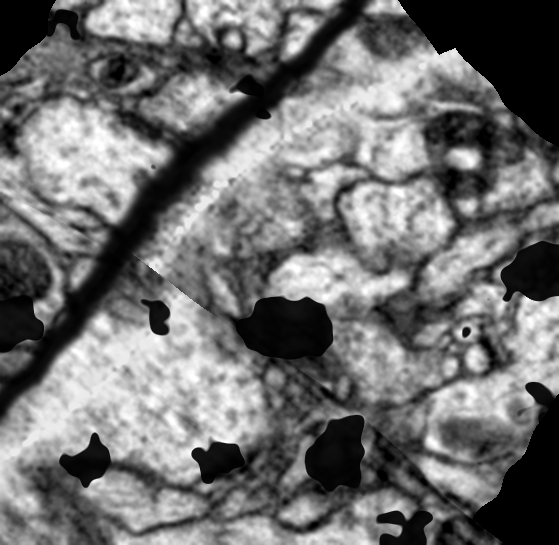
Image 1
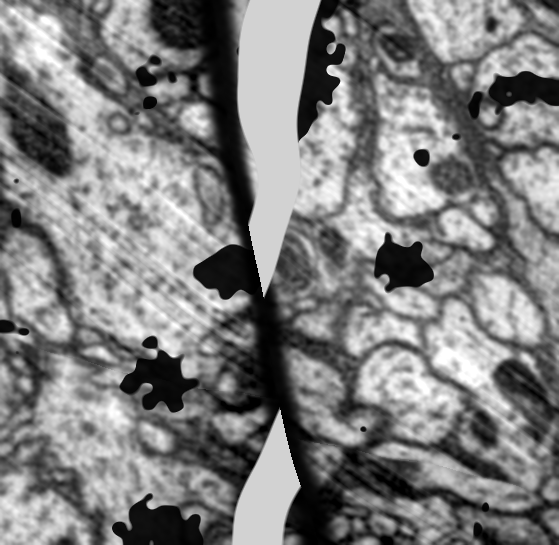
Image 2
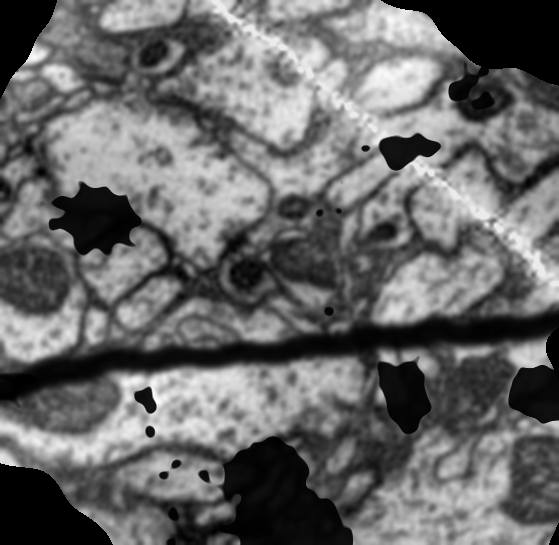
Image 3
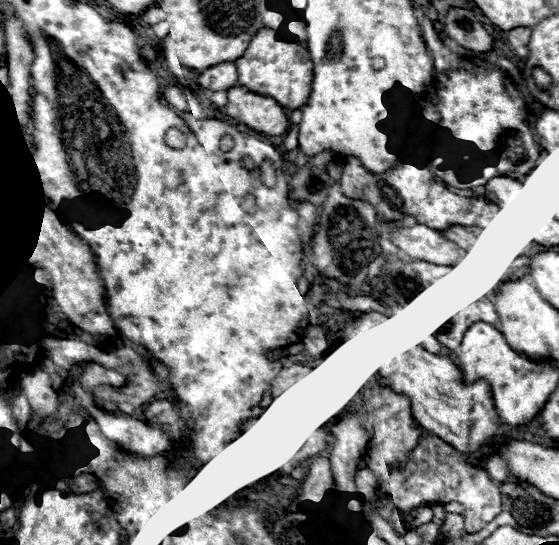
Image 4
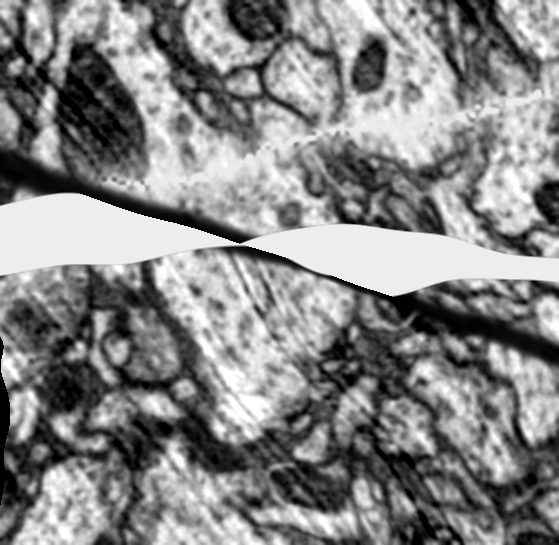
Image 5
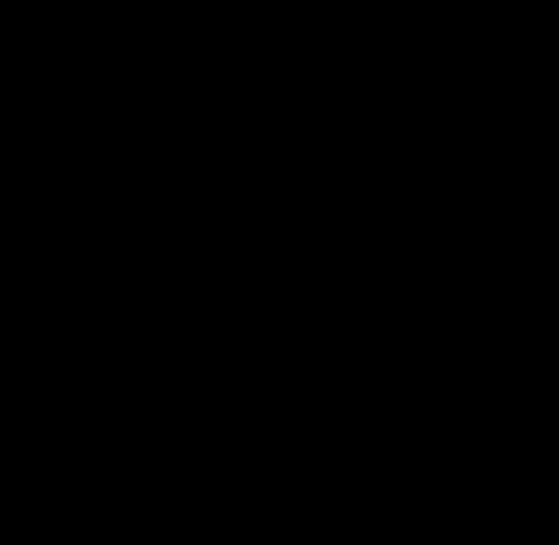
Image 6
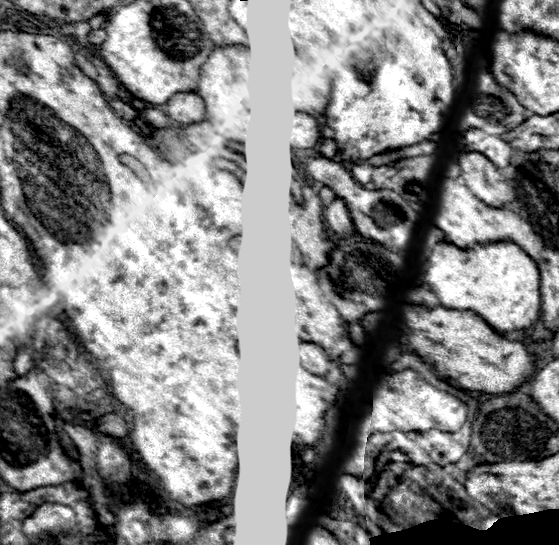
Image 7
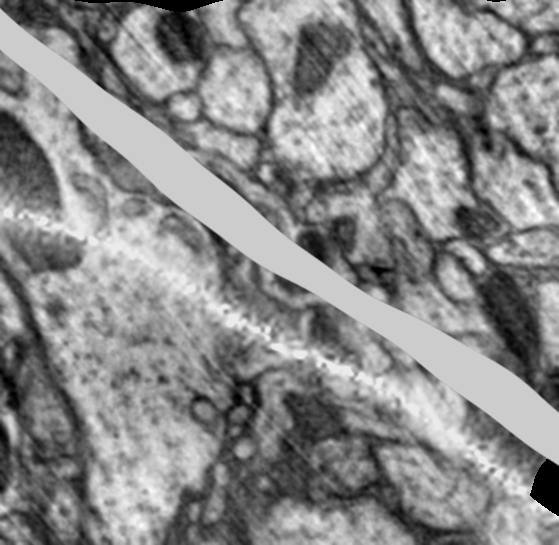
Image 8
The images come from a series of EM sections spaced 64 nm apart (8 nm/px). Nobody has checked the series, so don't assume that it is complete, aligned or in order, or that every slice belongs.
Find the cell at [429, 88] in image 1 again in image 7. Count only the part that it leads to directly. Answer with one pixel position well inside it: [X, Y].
[479, 173]

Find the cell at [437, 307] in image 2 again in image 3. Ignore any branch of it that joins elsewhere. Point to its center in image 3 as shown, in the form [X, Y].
[343, 192]

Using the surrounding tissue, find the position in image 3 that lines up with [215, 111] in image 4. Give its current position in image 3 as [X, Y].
[127, 336]

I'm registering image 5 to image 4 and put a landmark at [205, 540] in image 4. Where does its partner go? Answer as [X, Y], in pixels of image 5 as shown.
[202, 487]

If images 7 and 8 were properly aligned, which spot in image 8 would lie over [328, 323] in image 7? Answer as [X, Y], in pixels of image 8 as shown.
[223, 381]

